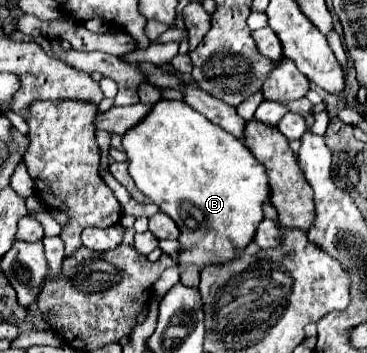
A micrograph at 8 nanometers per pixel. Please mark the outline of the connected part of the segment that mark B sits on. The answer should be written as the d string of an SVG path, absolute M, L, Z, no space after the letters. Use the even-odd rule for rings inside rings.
M159 100L139 124L123 134L123 150L127 154L129 174L137 188L155 202L161 212L171 216L181 230L179 270L183 270L185 264L205 268L209 264L229 262L243 254L243 248L253 240L253 232L263 218L261 204L269 196L269 184L265 168L239 138L225 132L219 124L209 122L181 100Z

